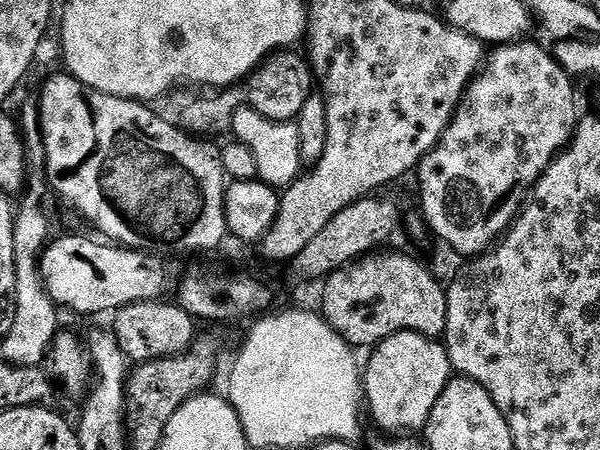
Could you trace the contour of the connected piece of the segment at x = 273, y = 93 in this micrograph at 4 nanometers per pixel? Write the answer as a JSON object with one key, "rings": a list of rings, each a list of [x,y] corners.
{"rings":[[[275,51],[246,80],[210,95],[214,97],[198,97],[188,102],[176,117],[178,128],[199,139],[218,139],[214,137],[231,132],[235,111],[245,108],[264,115],[264,119],[297,122],[304,103],[315,92],[316,78],[309,60],[294,52],[298,51]]]}

